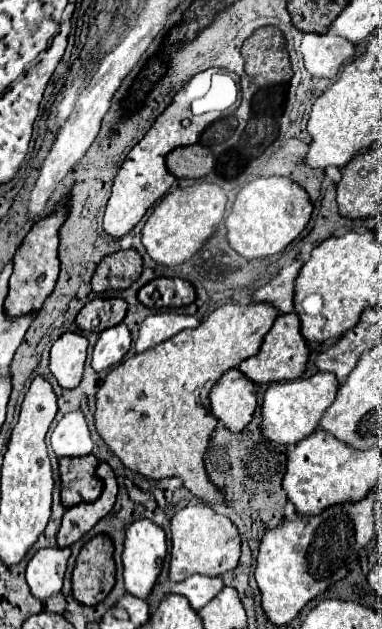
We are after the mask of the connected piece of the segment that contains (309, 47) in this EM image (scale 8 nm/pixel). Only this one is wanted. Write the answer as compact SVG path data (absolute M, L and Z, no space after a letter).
M305 33L299 49L305 61L305 69L313 77L323 79L335 79L339 67L355 55L355 45L351 41L331 33Z

